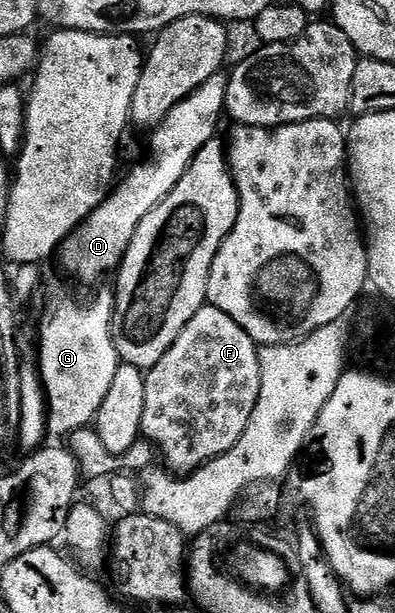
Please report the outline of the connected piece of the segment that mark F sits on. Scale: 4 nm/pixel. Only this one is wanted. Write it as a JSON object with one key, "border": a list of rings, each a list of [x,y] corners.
{"border":[[[206,305],[199,309],[199,313],[195,313],[195,317],[191,317],[191,321],[185,326],[183,333],[179,333],[175,345],[171,345],[171,349],[167,349],[167,353],[163,353],[161,360],[153,367],[148,368],[145,384],[147,385],[147,405],[143,409],[142,436],[157,447],[160,458],[162,460],[166,459],[164,462],[167,464],[168,470],[174,473],[198,471],[204,463],[209,463],[215,457],[227,453],[227,449],[234,447],[239,441],[239,437],[243,437],[243,433],[247,433],[261,392],[261,353],[259,345],[231,316],[220,311],[218,307]]]}

